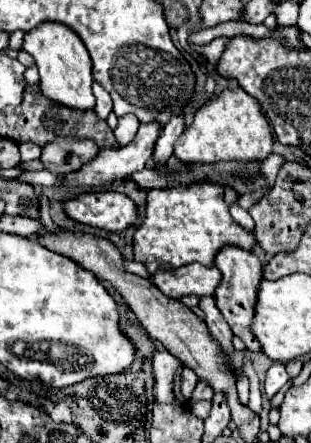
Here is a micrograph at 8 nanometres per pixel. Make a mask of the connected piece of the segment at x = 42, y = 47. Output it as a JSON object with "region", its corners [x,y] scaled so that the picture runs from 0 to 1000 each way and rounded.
{"region":[[[132,50],[80,77],[74,113],[113,131],[132,172],[125,194],[151,221],[248,248],[293,248],[305,239],[305,217],[293,208],[293,131],[273,99],[228,63],[215,63],[196,50]]]}

